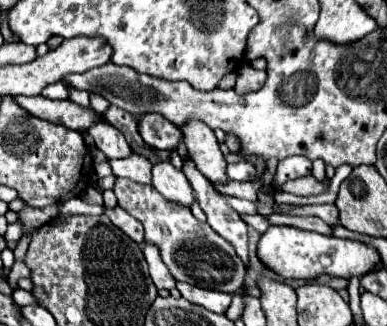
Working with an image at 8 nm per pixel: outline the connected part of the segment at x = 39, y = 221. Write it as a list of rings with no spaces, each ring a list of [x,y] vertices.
[[[47,205],[47,207],[43,207],[43,209],[25,207],[25,209],[17,211],[17,213],[19,213],[19,219],[23,221],[25,231],[27,231],[27,229],[31,229],[31,227],[43,225],[43,223],[51,221],[53,217],[57,217],[57,215],[59,215],[59,209],[57,209],[57,205]]]

